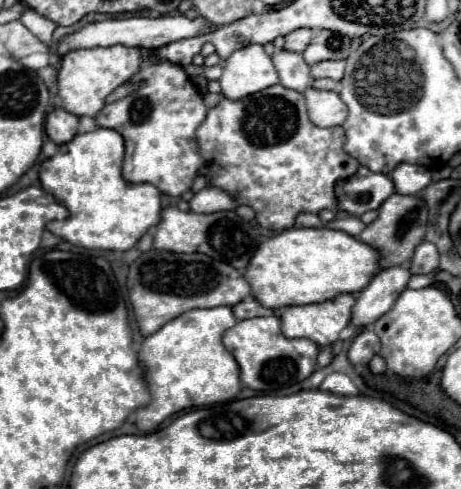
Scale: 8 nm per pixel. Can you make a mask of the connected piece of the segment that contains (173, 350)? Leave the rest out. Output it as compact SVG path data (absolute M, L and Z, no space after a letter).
M229 306L189 310L143 340L139 348L139 364L145 368L151 404L135 410L135 424L141 432L157 430L165 418L181 410L221 404L237 397L241 390L239 366L221 342L223 332L235 322Z

